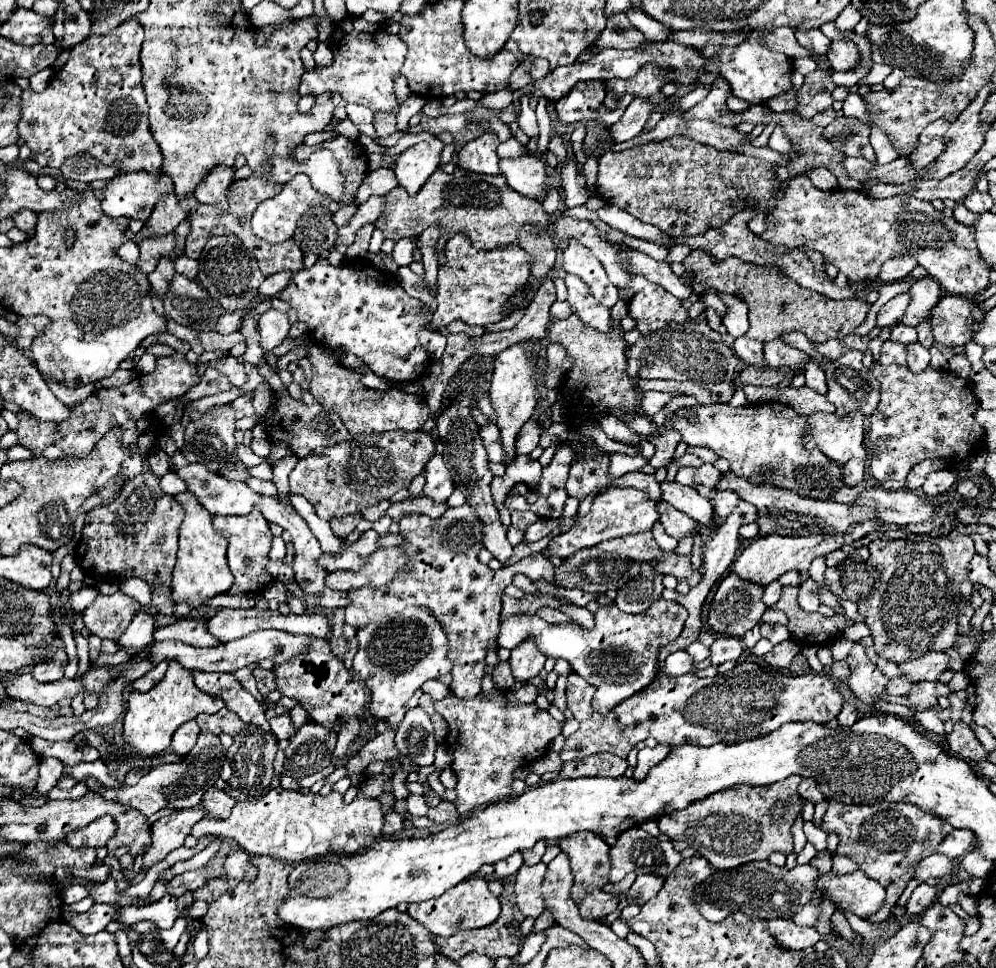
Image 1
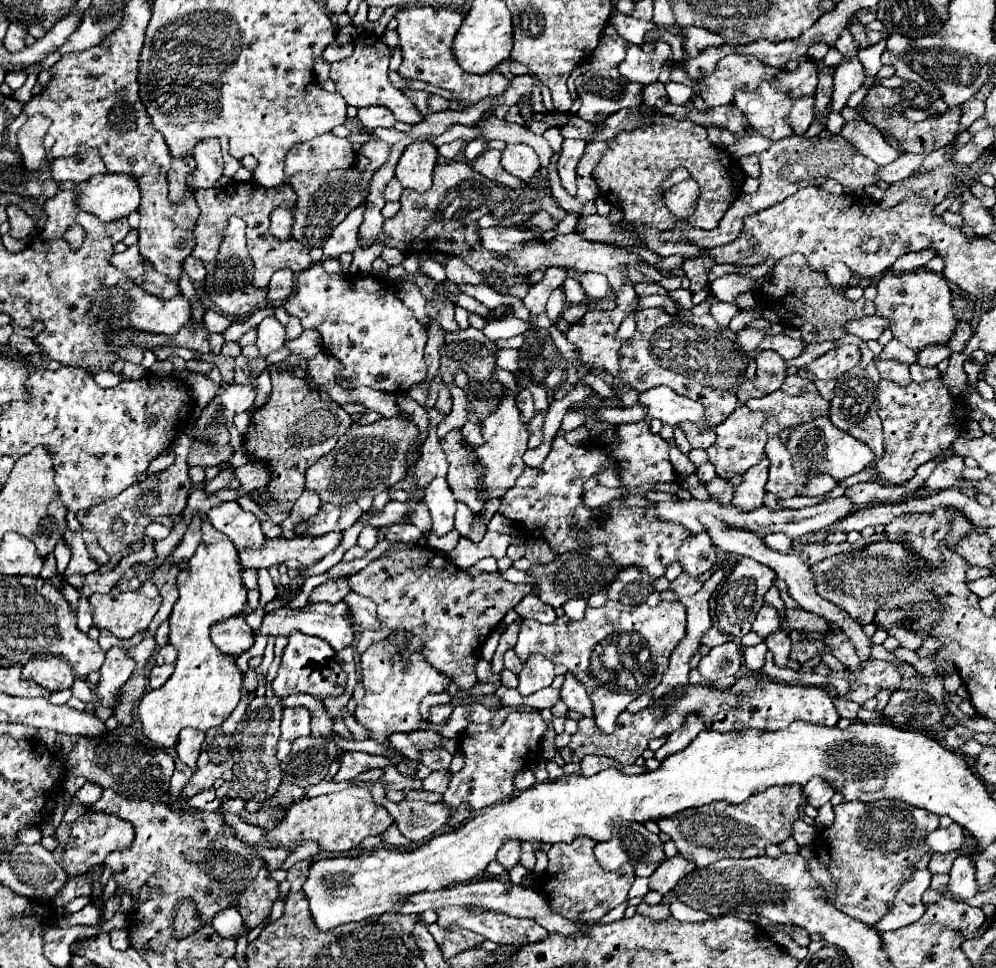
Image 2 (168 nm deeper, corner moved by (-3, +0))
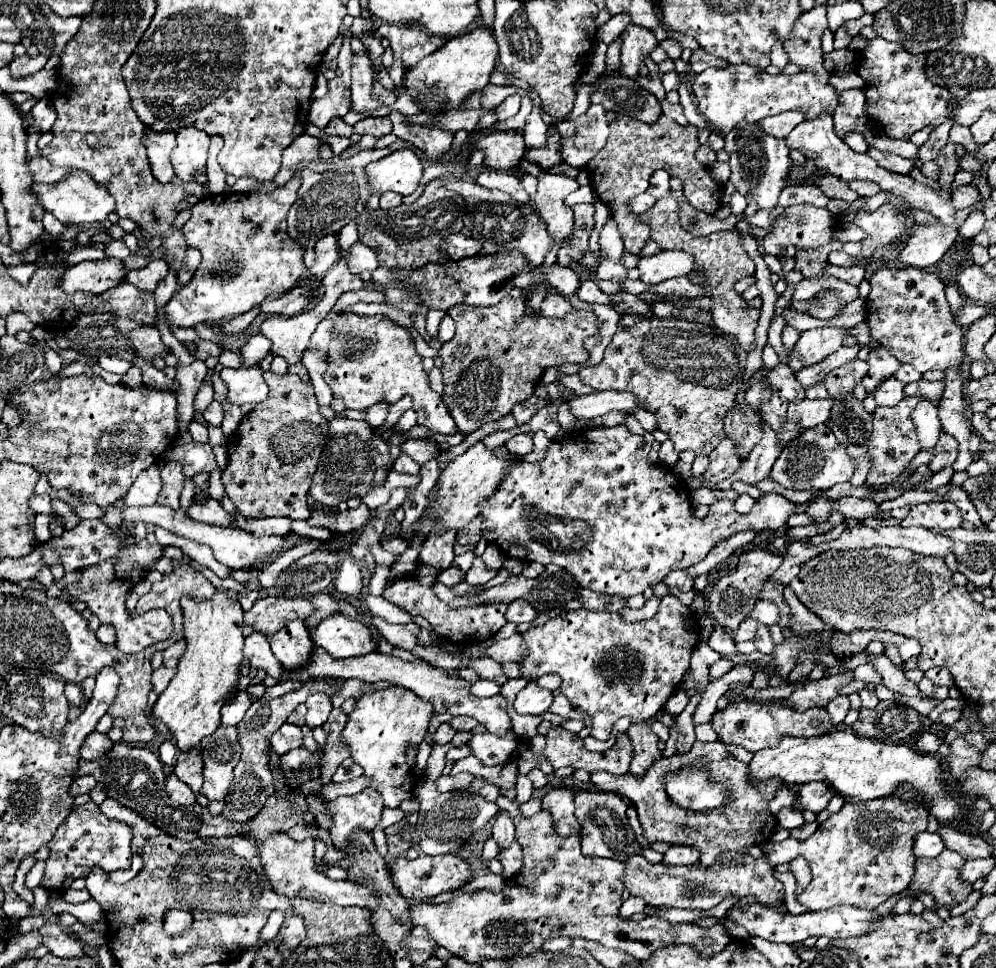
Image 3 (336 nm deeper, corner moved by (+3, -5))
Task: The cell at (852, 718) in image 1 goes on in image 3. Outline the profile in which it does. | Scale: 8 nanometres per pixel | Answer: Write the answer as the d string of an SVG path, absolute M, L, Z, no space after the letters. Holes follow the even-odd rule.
M846 695L834 697L834 699L828 703L828 707L826 707L826 711L830 713L830 719L832 719L834 725L840 725L840 723L844 721L848 709L850 709L850 701L848 701Z

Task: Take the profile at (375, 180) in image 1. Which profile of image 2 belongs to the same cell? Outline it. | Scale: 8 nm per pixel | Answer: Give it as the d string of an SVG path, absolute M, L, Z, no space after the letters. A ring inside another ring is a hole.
M392 178L388 184L386 184L386 190L384 190L384 198L386 200L400 200L400 194L402 194L402 184Z

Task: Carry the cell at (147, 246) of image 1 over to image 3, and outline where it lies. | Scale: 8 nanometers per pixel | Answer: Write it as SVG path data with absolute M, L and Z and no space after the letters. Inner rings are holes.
M118 259L102 261L84 261L64 271L60 287L66 293L84 291L84 293L104 293L116 287L124 277L124 265Z

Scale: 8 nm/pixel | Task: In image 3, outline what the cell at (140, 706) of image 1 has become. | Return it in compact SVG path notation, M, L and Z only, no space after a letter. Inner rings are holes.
M218 589L214 599L194 603L192 599L182 599L184 611L184 633L186 633L186 653L178 663L178 673L172 677L170 685L160 693L154 705L154 717L162 719L174 733L174 743L180 751L200 749L200 741L212 735L220 727L220 709L224 697L236 691L238 667L244 659L242 655L242 607L238 601L230 601L224 589Z

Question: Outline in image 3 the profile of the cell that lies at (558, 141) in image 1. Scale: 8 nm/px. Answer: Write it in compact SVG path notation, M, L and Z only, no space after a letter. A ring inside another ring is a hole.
M528 89L526 91L530 95L530 101L534 101L534 109L532 113L528 115L526 119L526 125L520 129L520 133L524 135L524 143L528 147L544 147L546 145L546 131L548 131L548 125L542 121L540 117L540 97Z

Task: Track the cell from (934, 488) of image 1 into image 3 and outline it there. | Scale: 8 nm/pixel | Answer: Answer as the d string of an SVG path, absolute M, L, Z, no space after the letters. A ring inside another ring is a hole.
M940 431L940 439L936 443L936 455L930 461L932 473L938 473L946 465L952 465L956 461L956 457L958 457L958 441L952 435L948 435L946 431Z

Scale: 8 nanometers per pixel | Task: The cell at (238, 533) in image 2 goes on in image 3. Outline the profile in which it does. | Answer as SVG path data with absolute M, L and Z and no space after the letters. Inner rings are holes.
M204 499L204 501L192 501L190 509L188 509L188 515L194 519L194 521L202 521L202 523L210 523L210 525L220 525L220 527L230 527L232 525L232 517L222 509L222 505L214 499Z

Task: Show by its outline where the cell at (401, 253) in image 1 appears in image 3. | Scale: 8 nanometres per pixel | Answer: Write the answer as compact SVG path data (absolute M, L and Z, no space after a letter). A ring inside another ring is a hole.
M354 243L350 249L348 249L348 269L352 271L352 273L362 273L364 269L368 269L368 271L374 271L376 267L378 267L378 257L376 257L376 253L370 249L370 247L366 247L364 243Z

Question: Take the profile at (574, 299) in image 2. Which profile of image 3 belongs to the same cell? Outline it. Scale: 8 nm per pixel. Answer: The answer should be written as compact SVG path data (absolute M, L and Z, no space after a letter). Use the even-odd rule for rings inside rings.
M540 265L540 271L544 273L546 281L564 297L570 297L576 293L576 289L580 287L580 279L578 275L570 269L570 267L562 267L562 265Z

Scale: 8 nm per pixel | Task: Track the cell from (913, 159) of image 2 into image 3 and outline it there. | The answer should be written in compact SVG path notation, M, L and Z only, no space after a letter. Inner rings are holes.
M850 181L848 187L854 189L860 197L872 197L872 195L880 193L880 187L874 185L872 181Z

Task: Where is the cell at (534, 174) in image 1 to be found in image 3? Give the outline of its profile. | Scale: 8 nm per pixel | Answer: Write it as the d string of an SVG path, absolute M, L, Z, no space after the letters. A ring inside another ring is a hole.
M492 131L488 135L478 135L474 147L484 153L484 165L496 171L512 173L520 157L526 151L520 131Z

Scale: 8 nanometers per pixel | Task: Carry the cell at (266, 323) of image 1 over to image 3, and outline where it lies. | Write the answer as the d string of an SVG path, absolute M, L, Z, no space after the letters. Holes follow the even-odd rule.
M254 335L250 337L240 349L240 357L242 357L242 365L244 367L254 367L258 365L270 351L270 341L264 335Z

